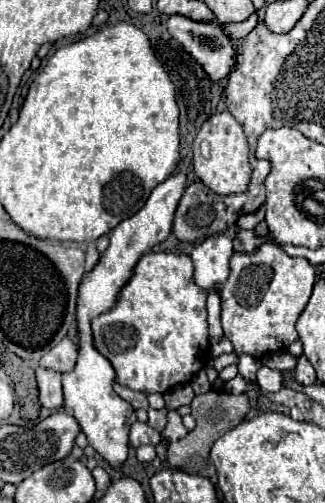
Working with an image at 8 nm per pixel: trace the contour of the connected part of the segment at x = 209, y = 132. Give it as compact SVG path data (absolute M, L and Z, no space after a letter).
M216 113L207 119L193 142L193 168L198 179L216 195L246 193L252 177L252 165L248 161L248 141L242 125L228 113Z

